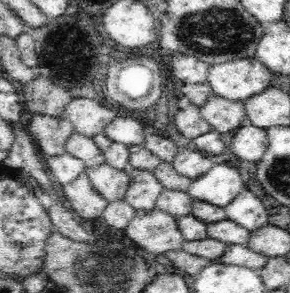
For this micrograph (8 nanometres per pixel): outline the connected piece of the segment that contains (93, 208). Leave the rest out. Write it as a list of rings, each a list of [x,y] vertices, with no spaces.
[[[84,172],[74,178],[71,184],[64,186],[64,196],[74,210],[74,215],[82,220],[96,220],[103,216],[108,202],[94,191],[89,176]]]

